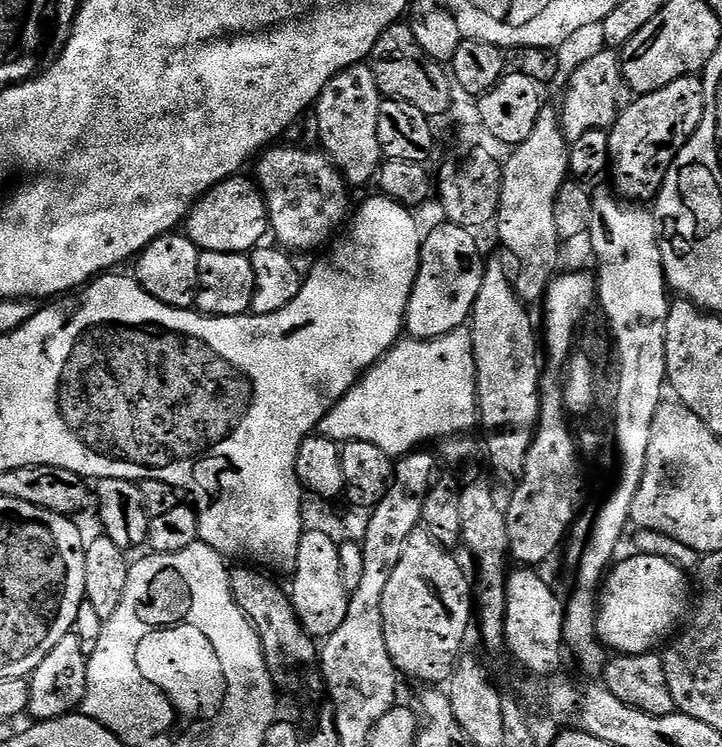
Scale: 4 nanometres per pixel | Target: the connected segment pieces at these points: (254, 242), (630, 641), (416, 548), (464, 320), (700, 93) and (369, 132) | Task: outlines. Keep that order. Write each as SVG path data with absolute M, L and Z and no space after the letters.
M244 174L231 176L220 184L215 184L205 196L200 197L186 217L186 235L194 242L194 246L201 252L217 252L218 254L248 254L261 247L260 240L269 235L270 225L268 223L268 207L264 201L264 194L255 179L244 177Z
M632 554L629 560L622 560L606 577L598 601L596 629L605 649L621 656L642 656L651 653L659 640L667 641L677 631L676 623L684 611L685 616L689 611L687 575L685 569L666 558Z
M415 530L406 538L404 545L400 550L400 557L394 566L394 570L390 574L390 582L386 582L386 590L382 590L382 630L386 634L386 650L390 654L390 658L394 662L397 673L413 676L416 680L421 680L424 686L440 686L451 677L458 661L461 659L460 647L464 644L464 635L468 632L468 623L474 620L474 599L473 585L470 583L470 576L460 569L458 561L452 557L453 553L449 549L444 548L430 535L427 530Z
M444 222L441 228L436 228L429 236L427 233L423 237L420 245L420 269L404 315L404 326L409 337L417 340L433 340L469 323L474 298L478 298L478 290L482 290L485 265L485 261L480 260L480 248L472 236L475 235L469 229L461 228L459 224Z
M699 75L683 76L670 86L662 86L662 90L654 90L645 96L637 95L621 112L620 117L612 124L608 137L610 138L611 183L621 197L633 202L648 202L659 192L674 158L680 153L680 148L698 130L704 117L704 82Z
M361 62L351 64L330 78L314 105L316 128L320 131L319 147L349 185L368 184L371 180L373 183L377 179L382 163L378 146L378 110L381 99L371 67Z

